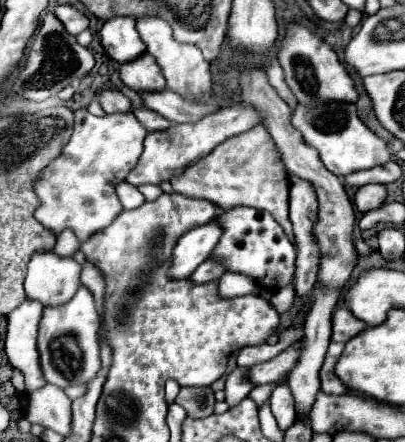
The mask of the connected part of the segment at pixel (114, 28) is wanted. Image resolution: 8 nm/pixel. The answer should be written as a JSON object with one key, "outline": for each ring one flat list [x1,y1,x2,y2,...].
{"outline":[[113,17,105,21,101,29,101,45,109,57,119,63,133,61,133,57,141,57,141,53,147,51,141,35,135,29,133,17]]}

